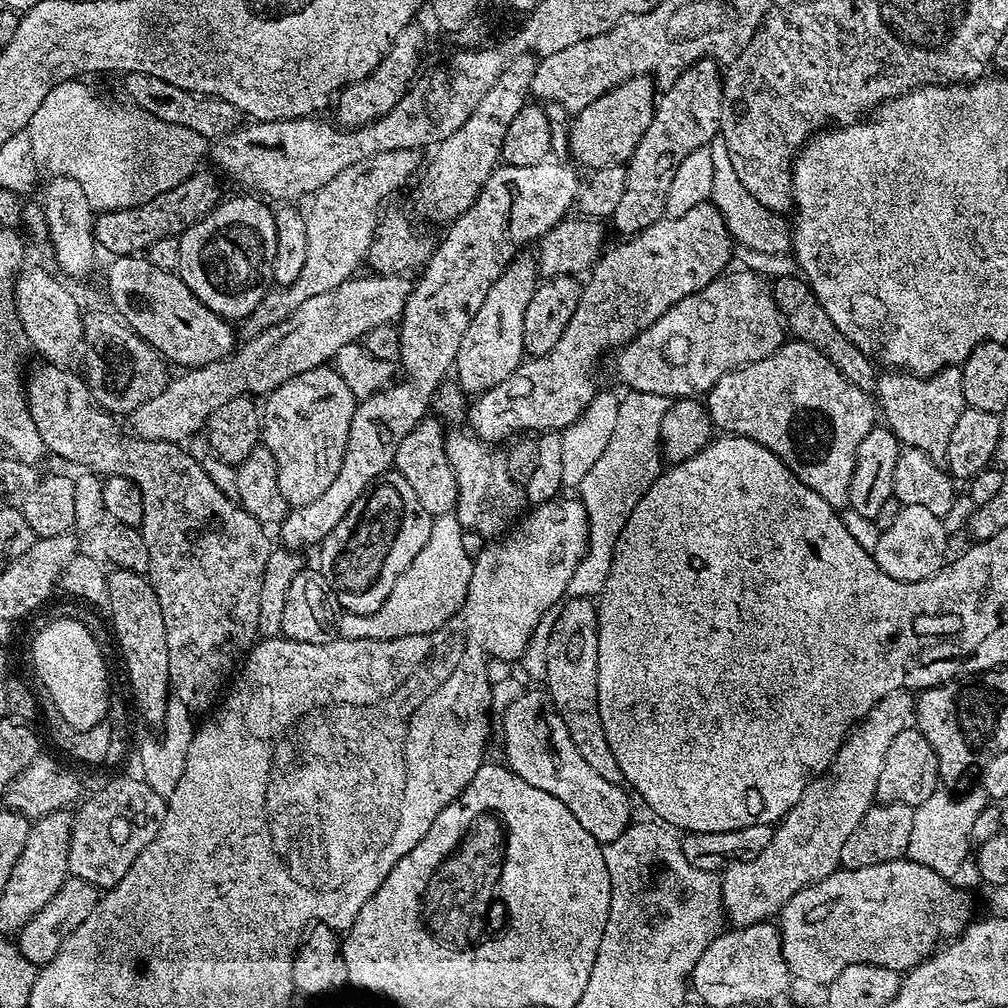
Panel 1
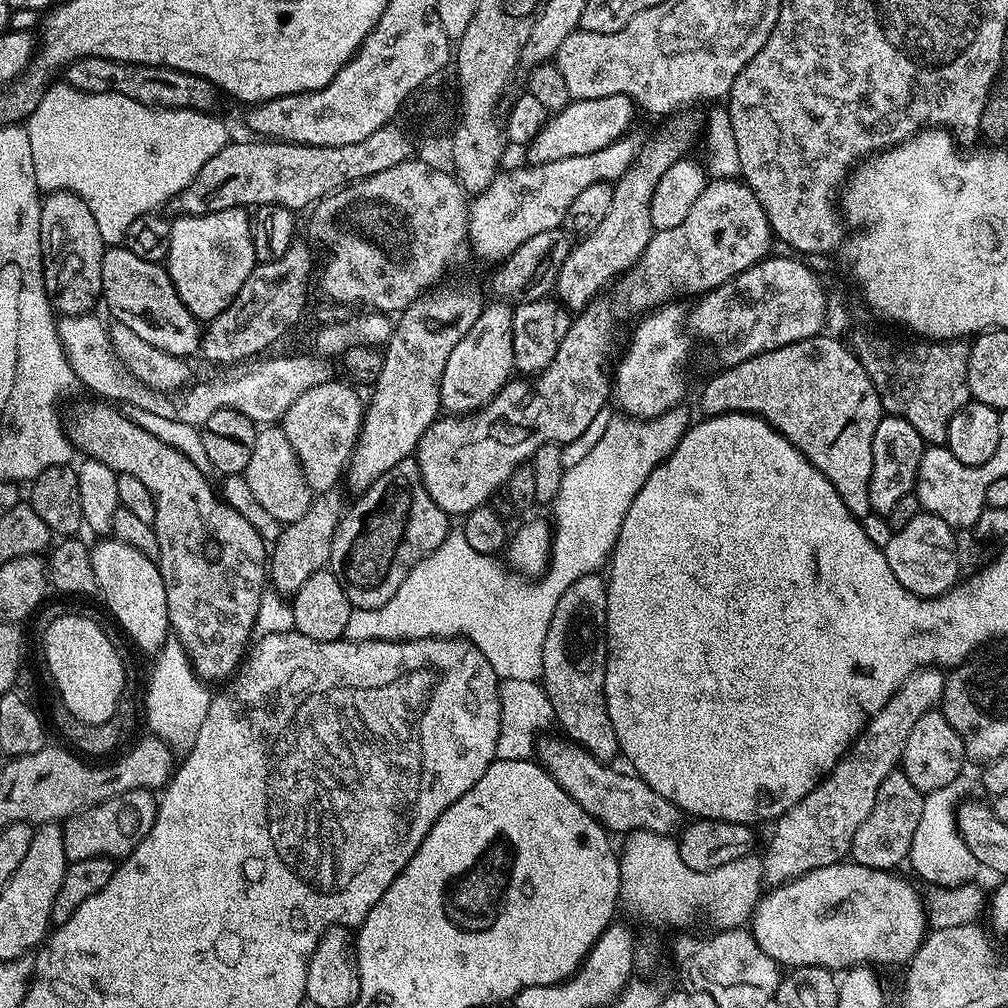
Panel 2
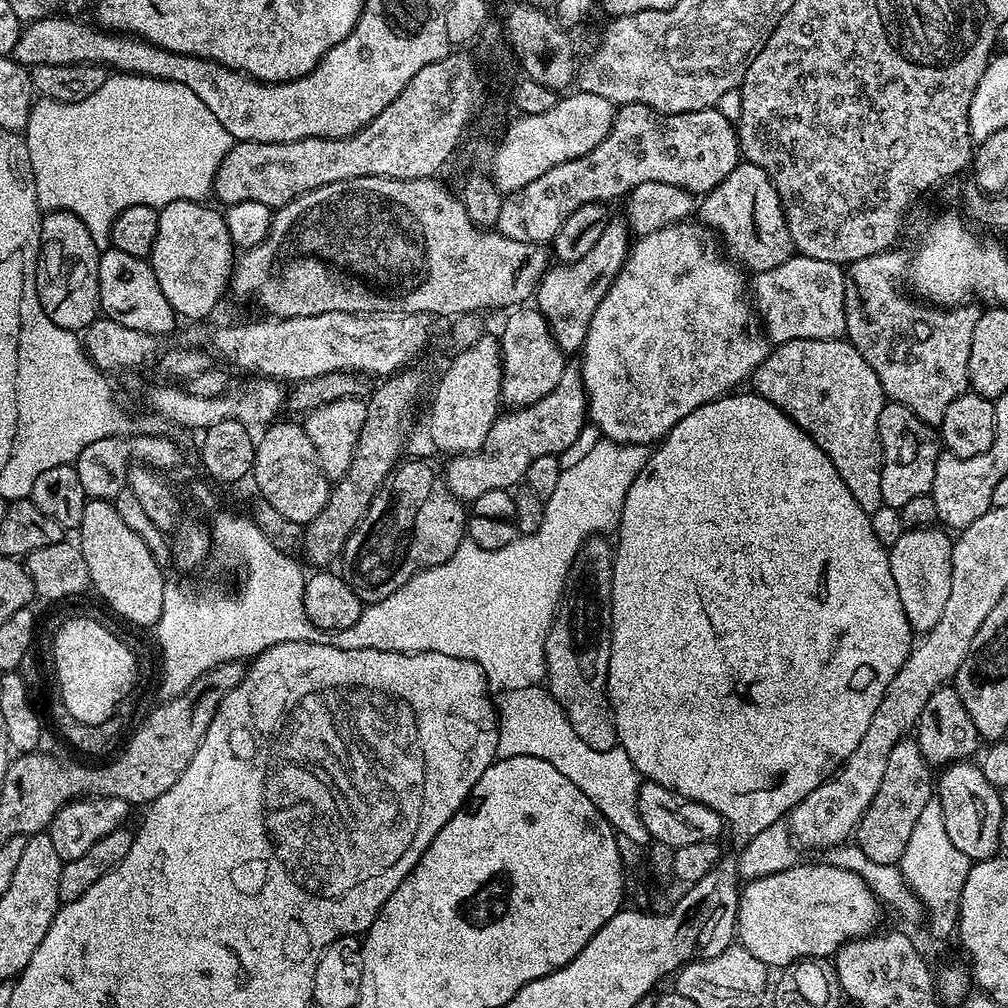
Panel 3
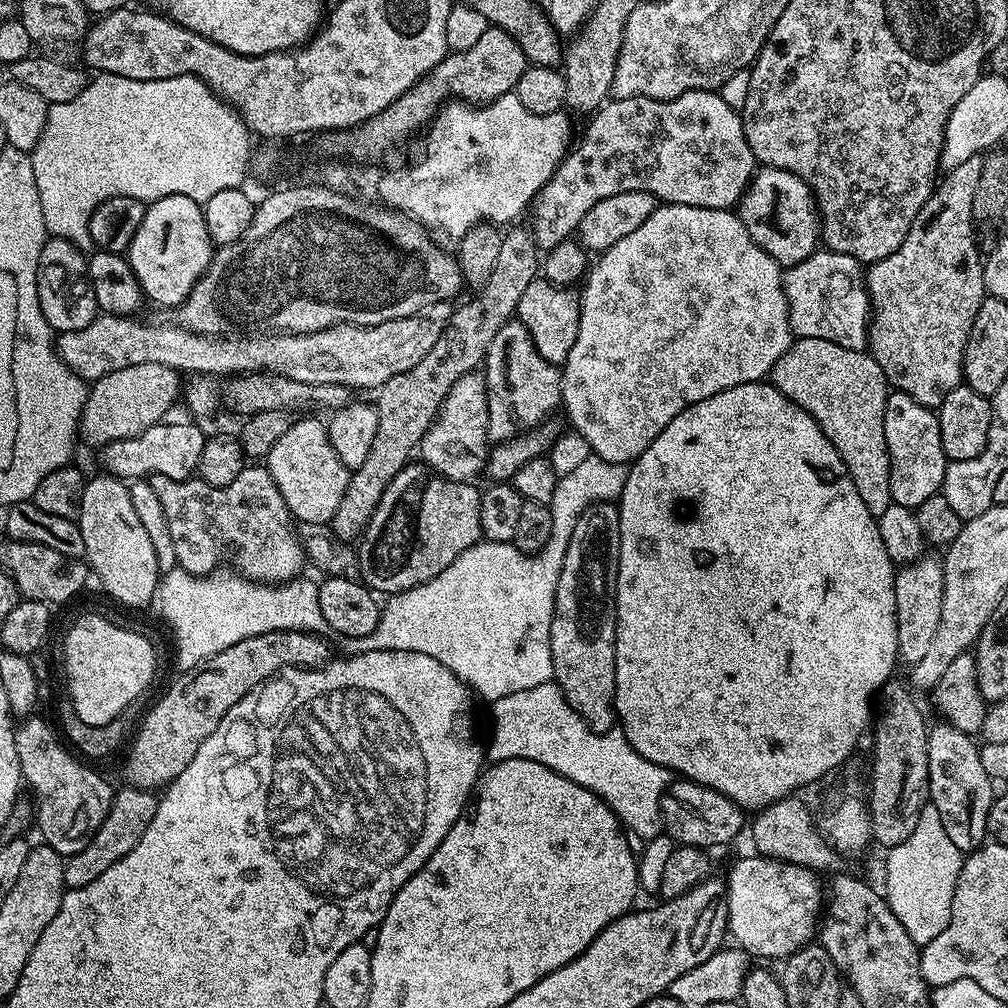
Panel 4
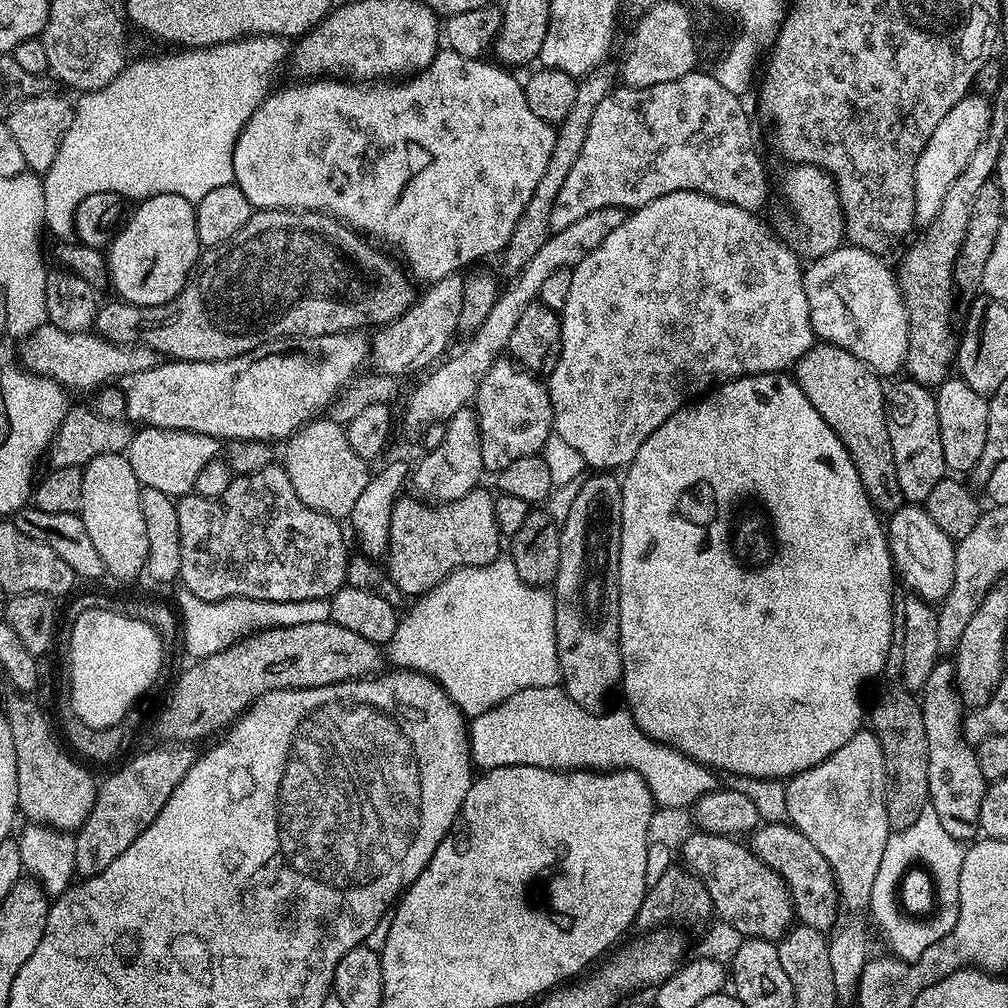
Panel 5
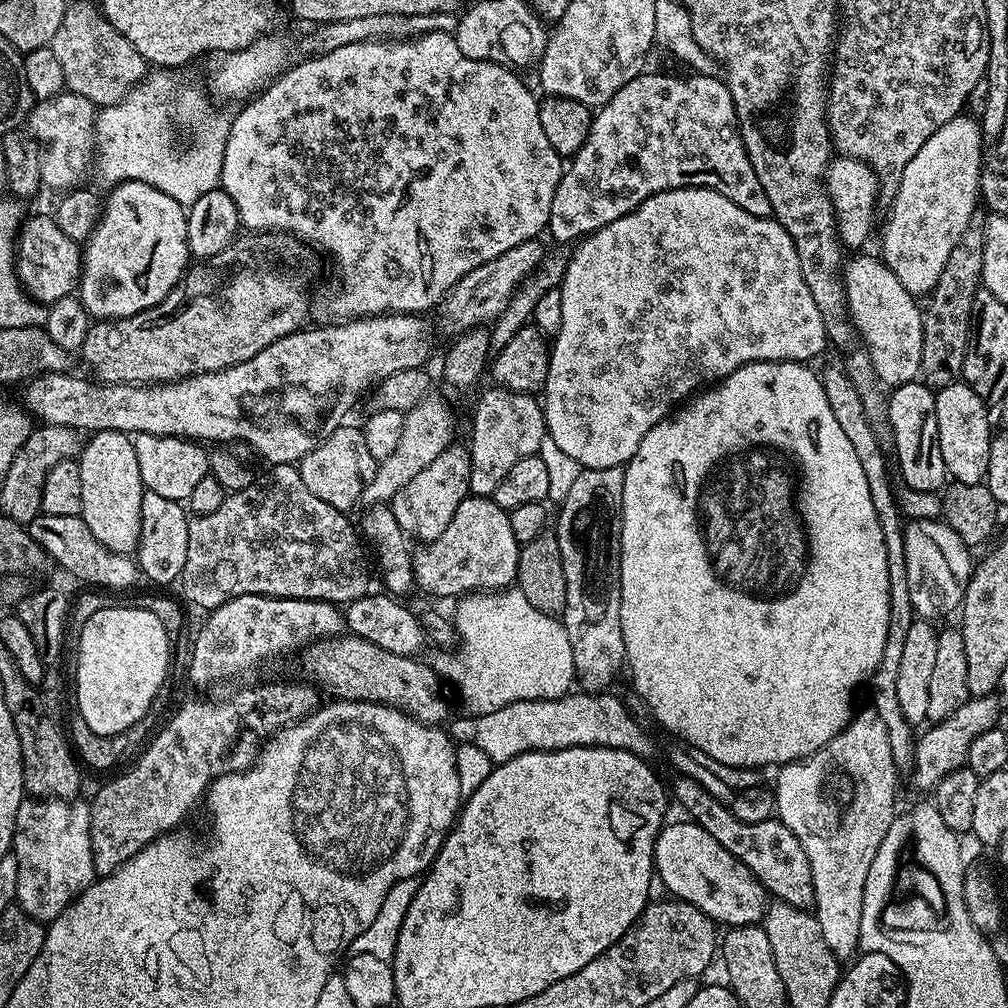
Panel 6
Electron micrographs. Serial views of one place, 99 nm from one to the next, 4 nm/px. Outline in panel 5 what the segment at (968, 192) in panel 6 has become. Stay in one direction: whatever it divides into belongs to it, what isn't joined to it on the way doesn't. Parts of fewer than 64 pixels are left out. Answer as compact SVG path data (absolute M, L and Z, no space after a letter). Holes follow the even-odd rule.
M969 94L938 122L934 134L930 134L930 142L922 150L918 158L918 166L914 174L914 202L916 203L916 219L921 225L927 226L938 214L942 206L942 198L946 198L946 190L962 174L966 162L970 162L970 154L974 154L978 142L988 133L992 104L983 95Z

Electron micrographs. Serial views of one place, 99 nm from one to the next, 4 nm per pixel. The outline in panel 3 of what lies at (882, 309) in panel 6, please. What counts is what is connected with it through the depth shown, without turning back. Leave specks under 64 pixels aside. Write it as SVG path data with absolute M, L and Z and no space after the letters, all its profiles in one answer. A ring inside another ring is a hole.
M793 254L782 266L755 273L750 296L756 299L759 319L764 319L763 335L773 345L791 340L839 340L845 335L844 268L839 264Z

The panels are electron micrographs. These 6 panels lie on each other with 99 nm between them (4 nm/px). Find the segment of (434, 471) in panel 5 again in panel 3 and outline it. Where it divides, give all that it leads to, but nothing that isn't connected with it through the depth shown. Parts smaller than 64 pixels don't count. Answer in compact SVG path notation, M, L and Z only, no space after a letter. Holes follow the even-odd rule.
M495 335L481 336L474 346L457 351L457 356L448 364L448 369L440 376L436 384L436 393L432 396L432 409L428 412L428 436L432 444L440 452L448 452L449 457L466 456L470 452L478 452L484 447L490 434L490 426L494 426L496 417L501 415L502 401L502 366L500 365L500 341Z

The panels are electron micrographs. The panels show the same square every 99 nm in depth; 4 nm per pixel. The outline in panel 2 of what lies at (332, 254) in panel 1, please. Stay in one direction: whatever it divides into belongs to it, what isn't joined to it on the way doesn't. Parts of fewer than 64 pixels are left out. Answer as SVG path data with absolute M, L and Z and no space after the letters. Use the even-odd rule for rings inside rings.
M289 250L279 260L257 263L242 290L238 290L222 314L207 321L200 342L201 357L205 356L212 364L239 365L251 361L264 354L259 352L278 343L299 322L308 304L308 275L312 272L312 256L308 252L296 251Z

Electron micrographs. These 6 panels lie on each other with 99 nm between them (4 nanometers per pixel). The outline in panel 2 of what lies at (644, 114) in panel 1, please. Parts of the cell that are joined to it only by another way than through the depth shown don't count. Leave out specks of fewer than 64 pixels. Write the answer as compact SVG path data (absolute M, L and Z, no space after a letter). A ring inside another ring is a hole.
M614 94L610 98L594 98L578 100L568 107L549 115L542 130L527 145L527 163L529 165L545 164L562 158L574 158L578 154L594 154L594 150L602 150L614 141L629 135L632 119L638 114L638 107L628 96Z

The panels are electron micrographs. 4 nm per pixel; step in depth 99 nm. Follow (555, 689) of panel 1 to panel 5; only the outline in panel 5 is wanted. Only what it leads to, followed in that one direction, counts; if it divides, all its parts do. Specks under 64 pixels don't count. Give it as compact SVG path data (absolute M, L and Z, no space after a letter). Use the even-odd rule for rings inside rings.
M615 475L590 476L575 489L577 492L572 496L568 516L560 529L562 558L554 585L556 649L564 692L574 698L582 710L600 712L612 691L615 688L617 691L624 674L618 606L622 490L621 481L612 477Z

